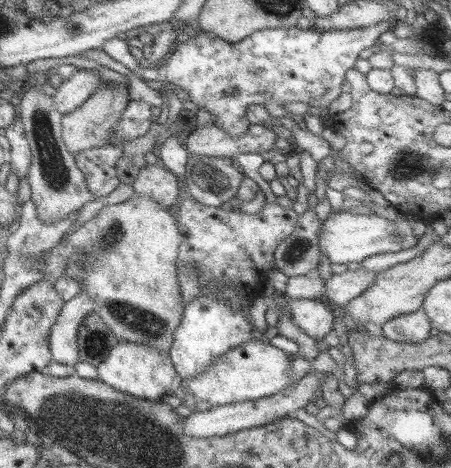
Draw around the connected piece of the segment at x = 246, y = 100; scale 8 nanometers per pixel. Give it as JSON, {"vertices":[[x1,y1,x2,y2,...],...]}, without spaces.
{"vertices":[[382,21,368,27,325,31,302,30,295,26,267,28,232,44,194,30,186,42,177,42,172,47,170,60,164,58,160,64,148,67,137,64,126,40,109,38,101,49,140,80,160,80,178,86,188,94,188,101,200,109,194,111,195,114,204,118,212,115,214,126,222,129,222,133,240,137,249,126,244,118,246,110,266,101,274,101,280,107,289,102,302,102,326,111,330,102,340,96,340,84,345,72,353,68,358,52,370,48,380,33,388,30,388,25]]}

